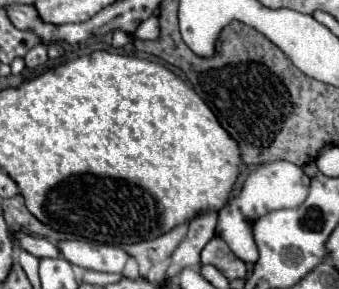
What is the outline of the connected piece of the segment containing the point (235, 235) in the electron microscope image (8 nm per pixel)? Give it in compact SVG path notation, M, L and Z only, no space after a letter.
M285 160L257 166L255 170L249 172L239 196L235 196L235 200L229 206L217 212L219 216L217 216L215 236L221 238L239 260L243 260L245 264L255 264L259 258L259 250L253 242L249 226L245 224L245 218L259 218L267 212L281 210L281 208L297 208L301 206L301 202L305 202L307 194L309 194L309 178L303 174L299 166Z

